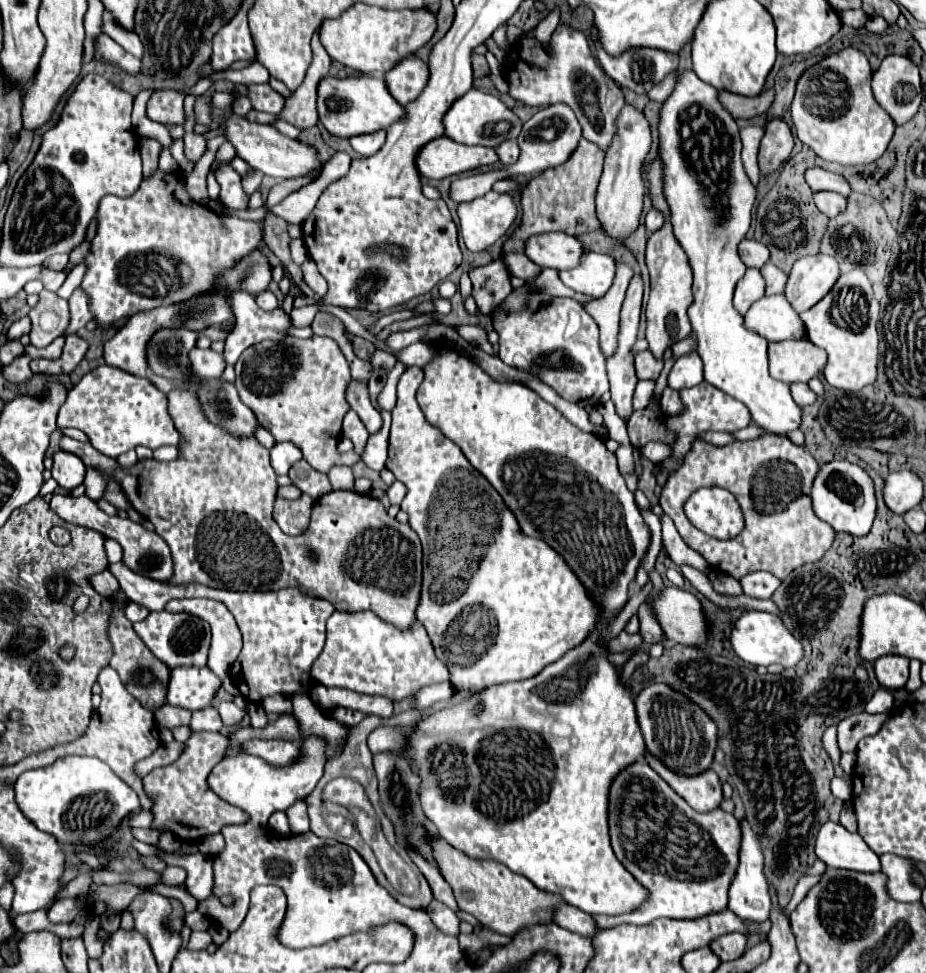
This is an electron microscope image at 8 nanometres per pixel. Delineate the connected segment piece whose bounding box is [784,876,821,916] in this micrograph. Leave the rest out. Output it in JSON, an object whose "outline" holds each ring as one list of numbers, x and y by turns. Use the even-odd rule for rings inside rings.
{"outline":[[803,876,799,880,797,886,795,886,791,901,784,908,787,916,790,915,793,910,796,909,797,905,806,896,807,892,821,879,821,876]]}

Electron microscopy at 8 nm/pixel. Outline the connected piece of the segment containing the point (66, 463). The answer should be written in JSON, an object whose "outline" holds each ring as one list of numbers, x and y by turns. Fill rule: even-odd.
{"outline":[[59,450,53,456,51,474,59,482,59,486,63,486,67,490,73,490,73,488,81,486,81,482,85,478,85,464,81,462,79,456,73,456,69,452]]}

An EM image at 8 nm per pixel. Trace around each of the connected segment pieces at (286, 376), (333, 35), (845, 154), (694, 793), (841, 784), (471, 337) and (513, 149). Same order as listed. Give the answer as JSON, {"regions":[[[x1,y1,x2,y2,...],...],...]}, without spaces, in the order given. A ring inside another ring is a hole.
{"regions":[[[313,336,309,340,289,338,283,348,259,352,263,364,257,362,257,352,245,352,237,360,237,392,241,400,257,414,261,426,265,426,277,442,293,442,303,450,303,458,319,472,329,472,333,464,351,466,359,458,357,454,339,454,337,442,341,438,341,422,349,410,345,402,345,386,349,382,349,364,341,354,333,338]],[[353,4,339,18,323,20,321,24,321,44,327,54,365,74,385,74,399,60,415,54,425,46,437,30,437,16,429,8,423,10,385,10,367,4]],[[849,46,825,56,797,80,795,98,791,102,791,120,797,138,819,158,845,166,861,166,875,162,887,150,895,134,895,122,875,100,871,74,865,54]],[[647,752,647,760,649,766,681,796,687,800,687,804,691,808,695,808,697,812,709,812,709,810,717,810,721,808,723,802,723,790,721,790,721,780,713,770,707,770,703,774,697,776,681,776,675,774,671,770,667,770,657,758,653,758]],[[833,778,833,782,831,782,831,790,833,790,833,795,839,800,847,800,849,798,849,786,847,786,847,782,845,780,841,780,841,778]],[[465,324,465,326,457,326,457,332,459,332,467,342,475,342,477,348,481,348,483,352,495,354,495,352,493,352,493,346,491,346,489,340,487,340,487,332,485,332,481,326]],[[515,140,503,142,501,146,497,146,497,148,495,148,495,152,497,152,499,160,501,160,505,166,509,166,509,164,517,162,517,158,519,158,519,146,517,146,517,142,515,142]]]}

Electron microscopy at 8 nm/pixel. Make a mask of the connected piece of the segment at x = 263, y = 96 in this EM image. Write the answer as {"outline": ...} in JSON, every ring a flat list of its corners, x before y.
{"outline":[[269,84,249,86,249,98,253,102,253,108,261,110,261,112,279,114,283,108,283,96,277,94]]}

